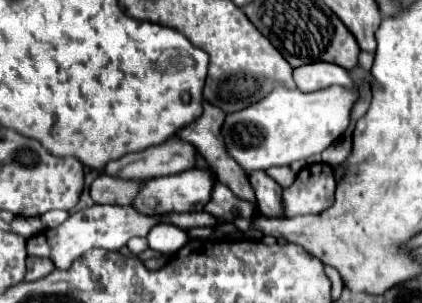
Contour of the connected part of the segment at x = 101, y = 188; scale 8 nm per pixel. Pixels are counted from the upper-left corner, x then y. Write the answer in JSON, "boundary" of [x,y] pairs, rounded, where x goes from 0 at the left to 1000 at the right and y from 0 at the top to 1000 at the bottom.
{"boundary":[[[235,578],[211,624],[211,644],[225,670],[258,677],[306,677],[325,617],[334,604],[296,604],[296,591],[258,591],[254,578]]]}

